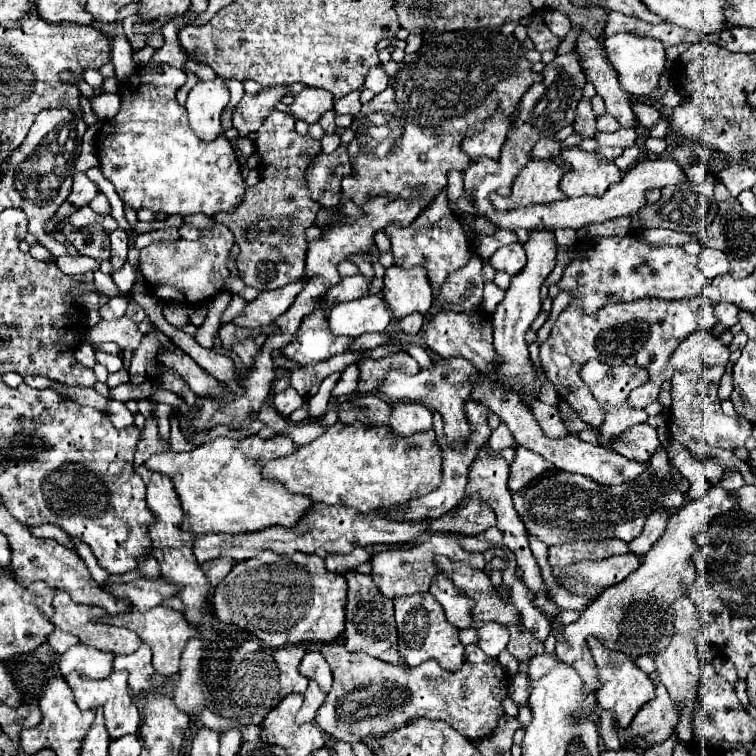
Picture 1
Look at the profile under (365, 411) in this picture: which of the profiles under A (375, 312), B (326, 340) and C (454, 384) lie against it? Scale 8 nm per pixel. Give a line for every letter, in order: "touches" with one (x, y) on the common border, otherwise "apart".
A: apart
B: apart
C: touches (389, 401)

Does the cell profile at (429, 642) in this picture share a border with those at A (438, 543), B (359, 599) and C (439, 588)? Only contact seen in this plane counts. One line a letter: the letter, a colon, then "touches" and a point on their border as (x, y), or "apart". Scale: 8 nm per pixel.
A: touches (410, 594)
B: touches (397, 633)
C: touches (443, 611)

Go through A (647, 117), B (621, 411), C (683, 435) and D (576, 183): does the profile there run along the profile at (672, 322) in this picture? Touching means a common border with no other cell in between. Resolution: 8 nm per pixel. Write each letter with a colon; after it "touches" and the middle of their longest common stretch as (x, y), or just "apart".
A: apart
B: touches (629, 392)
C: touches (677, 346)
D: apart

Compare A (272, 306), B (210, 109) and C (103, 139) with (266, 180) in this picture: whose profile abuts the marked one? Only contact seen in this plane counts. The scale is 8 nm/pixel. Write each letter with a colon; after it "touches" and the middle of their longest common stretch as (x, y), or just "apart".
A: touches (283, 286)
B: apart
C: touches (234, 207)

